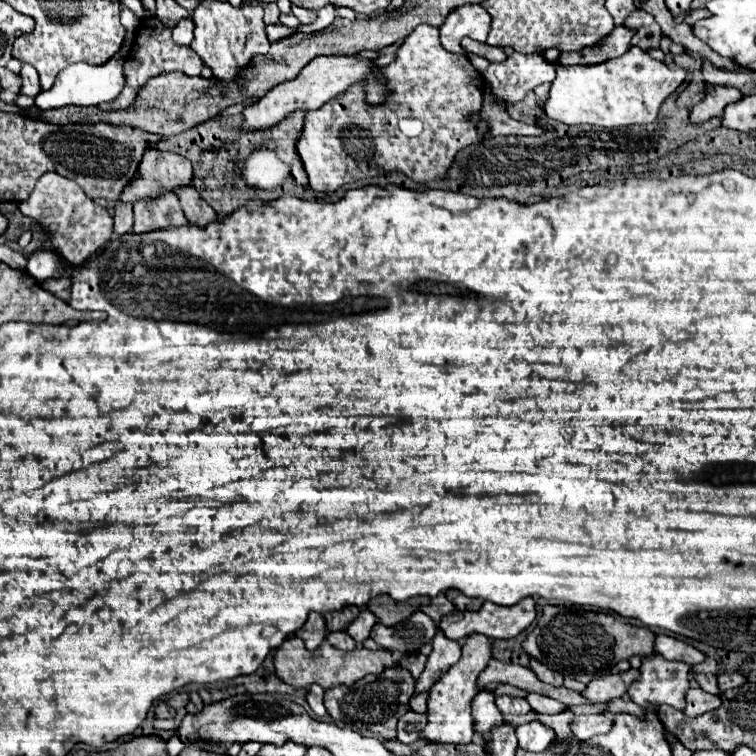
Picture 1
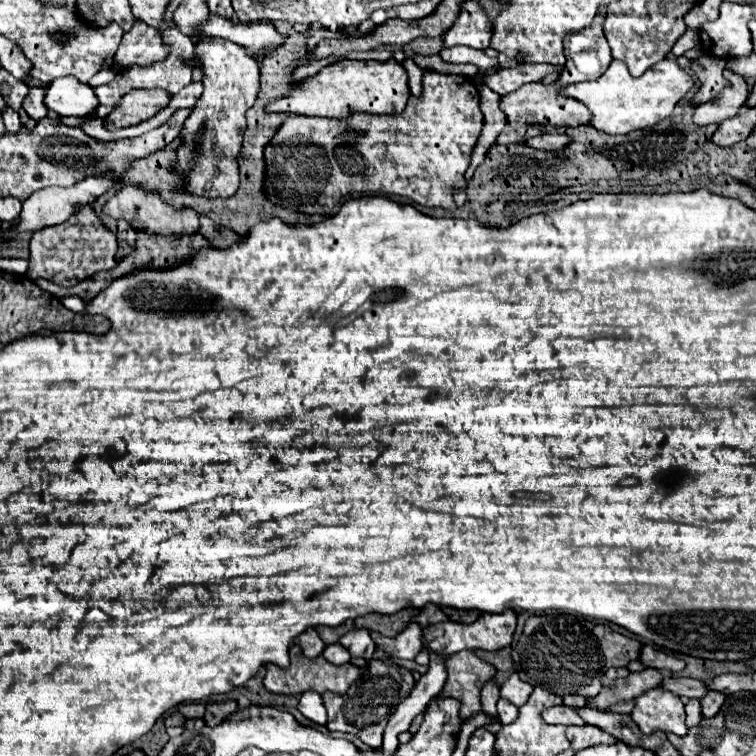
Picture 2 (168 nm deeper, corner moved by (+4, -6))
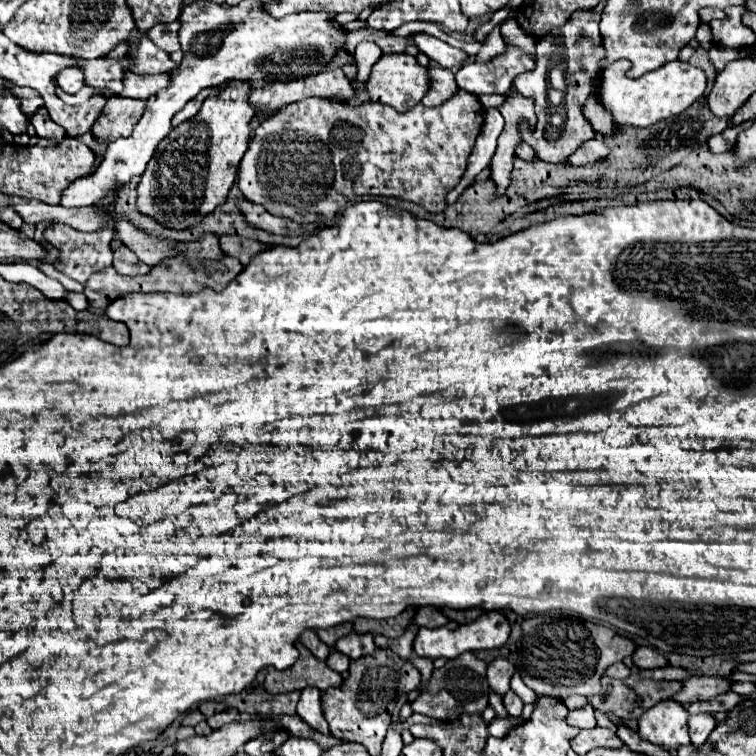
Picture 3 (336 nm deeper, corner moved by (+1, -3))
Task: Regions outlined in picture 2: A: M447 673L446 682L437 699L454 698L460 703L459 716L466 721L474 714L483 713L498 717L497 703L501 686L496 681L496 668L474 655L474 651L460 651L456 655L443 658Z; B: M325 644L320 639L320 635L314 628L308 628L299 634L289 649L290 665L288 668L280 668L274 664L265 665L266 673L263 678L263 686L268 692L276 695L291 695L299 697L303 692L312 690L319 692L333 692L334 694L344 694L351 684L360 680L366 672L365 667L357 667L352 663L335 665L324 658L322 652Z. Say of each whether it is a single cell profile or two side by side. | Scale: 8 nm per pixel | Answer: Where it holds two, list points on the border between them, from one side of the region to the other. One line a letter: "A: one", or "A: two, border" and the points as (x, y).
A: two, border (494, 677), (490, 678), (480, 689), (481, 712)
B: two, border (294, 641), (306, 656), (313, 658), (321, 655)

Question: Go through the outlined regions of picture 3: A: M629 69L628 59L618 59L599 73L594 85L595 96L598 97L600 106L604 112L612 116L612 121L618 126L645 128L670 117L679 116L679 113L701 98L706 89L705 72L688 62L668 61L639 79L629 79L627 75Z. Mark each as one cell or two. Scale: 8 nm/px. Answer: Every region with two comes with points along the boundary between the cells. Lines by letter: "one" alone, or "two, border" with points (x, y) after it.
A: one

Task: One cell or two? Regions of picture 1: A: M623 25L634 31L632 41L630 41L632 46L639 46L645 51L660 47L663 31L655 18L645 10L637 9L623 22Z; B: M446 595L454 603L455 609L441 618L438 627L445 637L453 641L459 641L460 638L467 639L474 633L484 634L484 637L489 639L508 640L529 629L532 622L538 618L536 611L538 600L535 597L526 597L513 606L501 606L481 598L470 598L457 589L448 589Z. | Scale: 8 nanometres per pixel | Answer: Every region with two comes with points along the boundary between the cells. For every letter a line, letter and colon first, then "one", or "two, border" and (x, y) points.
A: one
B: two, border (484, 601), (476, 610), (455, 609)

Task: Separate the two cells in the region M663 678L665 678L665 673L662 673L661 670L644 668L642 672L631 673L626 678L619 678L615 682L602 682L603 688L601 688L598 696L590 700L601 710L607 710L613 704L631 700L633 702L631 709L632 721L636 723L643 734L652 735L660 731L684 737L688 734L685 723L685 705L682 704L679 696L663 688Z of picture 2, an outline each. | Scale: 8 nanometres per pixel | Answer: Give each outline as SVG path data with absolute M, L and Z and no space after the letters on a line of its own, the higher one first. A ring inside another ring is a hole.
M644 668L642 672L631 673L626 678L619 678L615 682L602 682L603 688L598 696L590 699L599 709L607 710L611 705L621 703L623 701L634 699L648 689L661 685L665 678L665 673L661 670L652 668Z
M656 685L634 699L631 718L643 734L652 735L658 731L684 737L688 734L685 723L685 705L679 696Z

